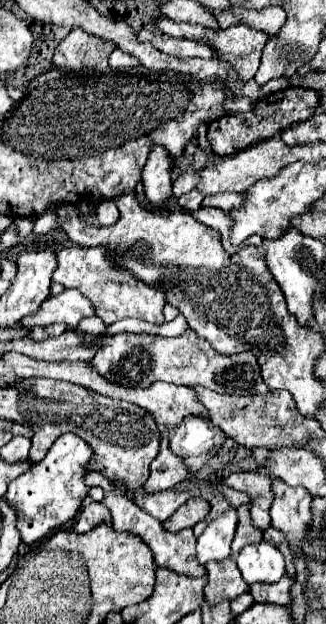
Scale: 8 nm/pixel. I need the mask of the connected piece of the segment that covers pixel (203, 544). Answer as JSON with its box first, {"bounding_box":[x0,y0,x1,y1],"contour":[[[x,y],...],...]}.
{"bounding_box":[196,509,238,565],"contour":[[[228,509],[204,529],[196,545],[200,565],[206,565],[208,561],[222,561],[230,557],[230,541],[234,537],[236,521],[238,521],[236,509]]]}

